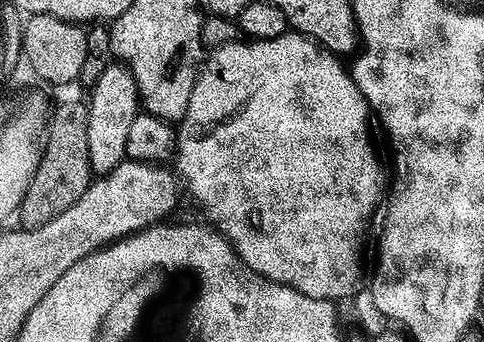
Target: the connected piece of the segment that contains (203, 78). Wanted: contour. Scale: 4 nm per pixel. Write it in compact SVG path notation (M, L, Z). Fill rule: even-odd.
M287 31L275 39L266 41L238 39L212 50L200 66L195 91L191 91L191 103L187 103L187 115L179 123L175 154L180 178L184 184L185 181L189 184L194 199L203 208L209 209L208 224L232 243L244 265L275 283L298 289L303 295L311 295L311 299L323 299L334 303L340 302L340 297L349 299L358 292L361 285L361 244L365 241L365 228L368 227L373 212L375 217L382 204L383 186L387 181L387 173L385 177L384 171L381 170L381 161L373 150L373 137L369 134L371 110L365 96L353 81L352 72L346 66L344 69L341 61L342 58L338 54L322 49L316 41L311 41L296 31Z

